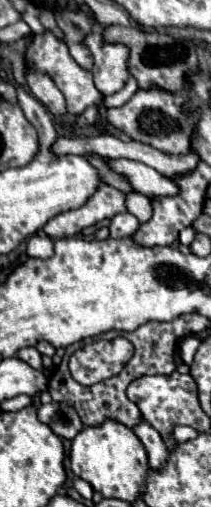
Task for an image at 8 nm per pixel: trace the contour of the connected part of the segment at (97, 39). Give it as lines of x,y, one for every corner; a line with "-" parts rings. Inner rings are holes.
100,30
90,32
82,46
92,52
94,58
94,84
104,94
110,96
124,88
128,82
128,48
122,44
102,44

